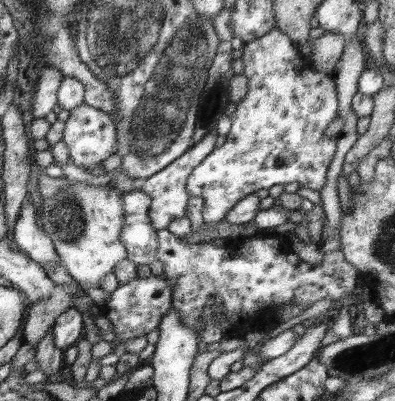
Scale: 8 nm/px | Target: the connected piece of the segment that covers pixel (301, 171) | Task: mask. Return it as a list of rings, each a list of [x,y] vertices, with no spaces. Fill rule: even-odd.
[[[272,29],[269,33],[265,33],[263,37],[251,41],[251,43],[245,43],[242,47],[243,55],[242,60],[245,66],[243,75],[248,79],[248,92],[244,95],[244,98],[236,104],[236,108],[232,111],[230,116],[231,129],[226,135],[226,141],[224,145],[221,145],[219,149],[212,151],[211,155],[207,159],[203,159],[199,162],[199,165],[195,166],[195,169],[191,172],[191,175],[187,178],[186,190],[189,195],[193,197],[202,197],[204,201],[202,216],[206,225],[217,225],[220,221],[226,219],[228,211],[236,204],[240,199],[247,197],[248,195],[255,194],[259,189],[269,189],[273,185],[287,185],[288,183],[299,183],[300,187],[306,187],[307,189],[314,189],[319,191],[323,185],[325,185],[326,173],[335,157],[336,150],[336,135],[324,136],[323,132],[327,129],[327,126],[338,117],[338,97],[336,94],[336,87],[334,82],[333,73],[323,73],[315,70],[313,67],[309,69],[307,65],[303,65],[301,73],[299,73],[299,46],[294,43],[292,39],[286,33],[283,33],[280,29]]]

